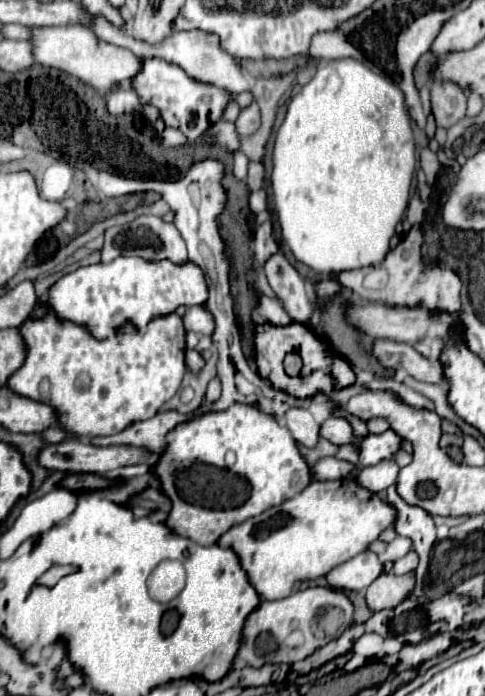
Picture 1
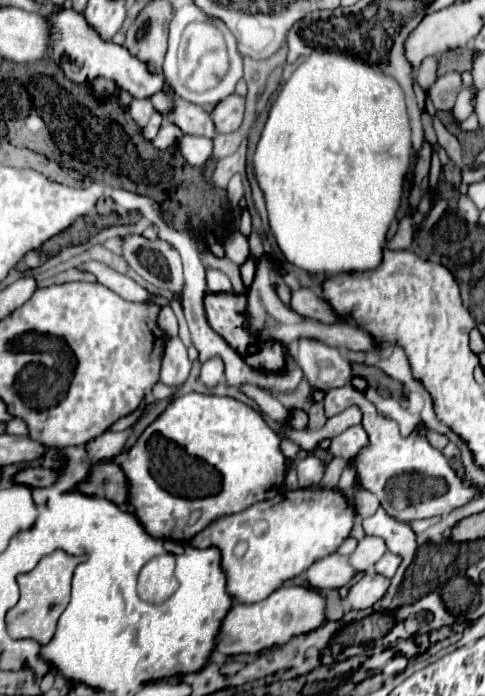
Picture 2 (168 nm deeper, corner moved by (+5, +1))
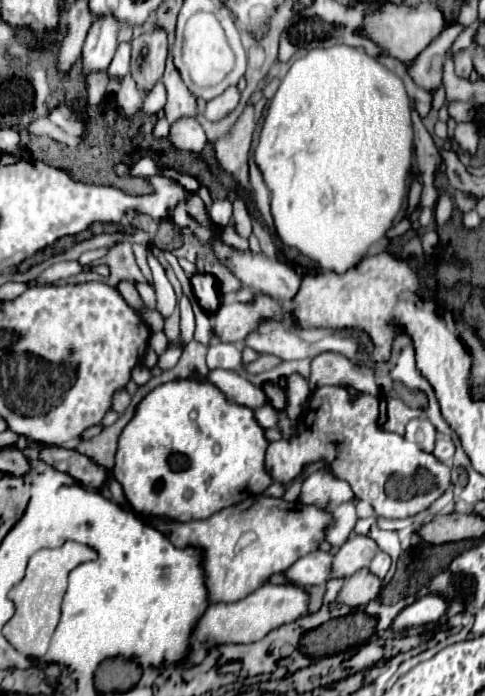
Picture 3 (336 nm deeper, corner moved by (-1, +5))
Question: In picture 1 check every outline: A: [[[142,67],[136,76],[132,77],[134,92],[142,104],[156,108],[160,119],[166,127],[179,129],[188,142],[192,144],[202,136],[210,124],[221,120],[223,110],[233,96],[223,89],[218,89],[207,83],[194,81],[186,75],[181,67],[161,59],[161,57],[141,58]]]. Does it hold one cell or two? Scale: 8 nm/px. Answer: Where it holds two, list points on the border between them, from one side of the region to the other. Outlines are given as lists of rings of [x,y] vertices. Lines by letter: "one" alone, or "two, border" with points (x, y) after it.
A: one

